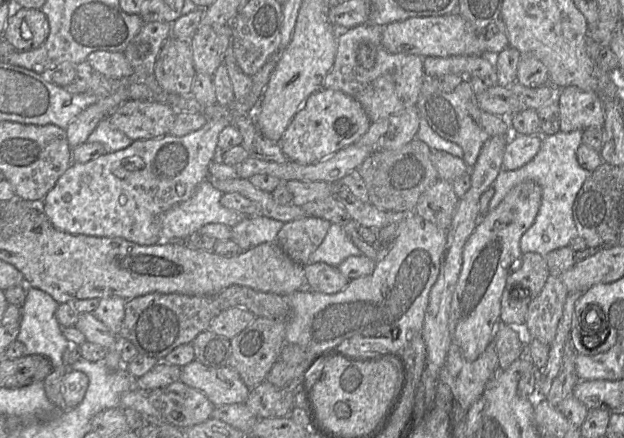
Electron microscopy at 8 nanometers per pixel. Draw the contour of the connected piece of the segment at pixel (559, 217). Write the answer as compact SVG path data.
M583 130L562 132L553 135L542 135L542 144L536 156L524 166L515 170L502 169L496 177L493 187L495 194L492 197L488 212L497 208L508 192L519 183L533 180L542 189L542 200L538 214L533 224L520 239L522 254L534 252L546 256L553 250L569 245L569 242L578 237L575 221L575 199L586 179L592 174L580 166L576 152L582 144Z

